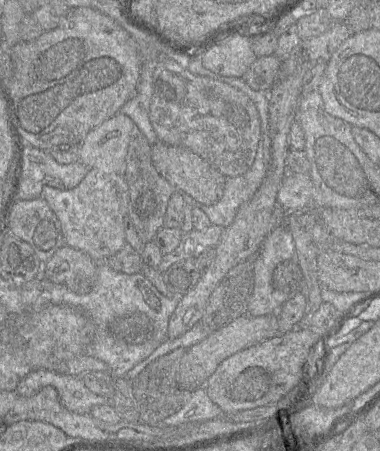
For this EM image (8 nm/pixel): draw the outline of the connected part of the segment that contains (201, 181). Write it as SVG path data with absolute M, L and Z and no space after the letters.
M157 141L152 145L151 159L158 173L177 191L190 195L195 201L206 206L213 205L221 199L227 177L191 150Z

